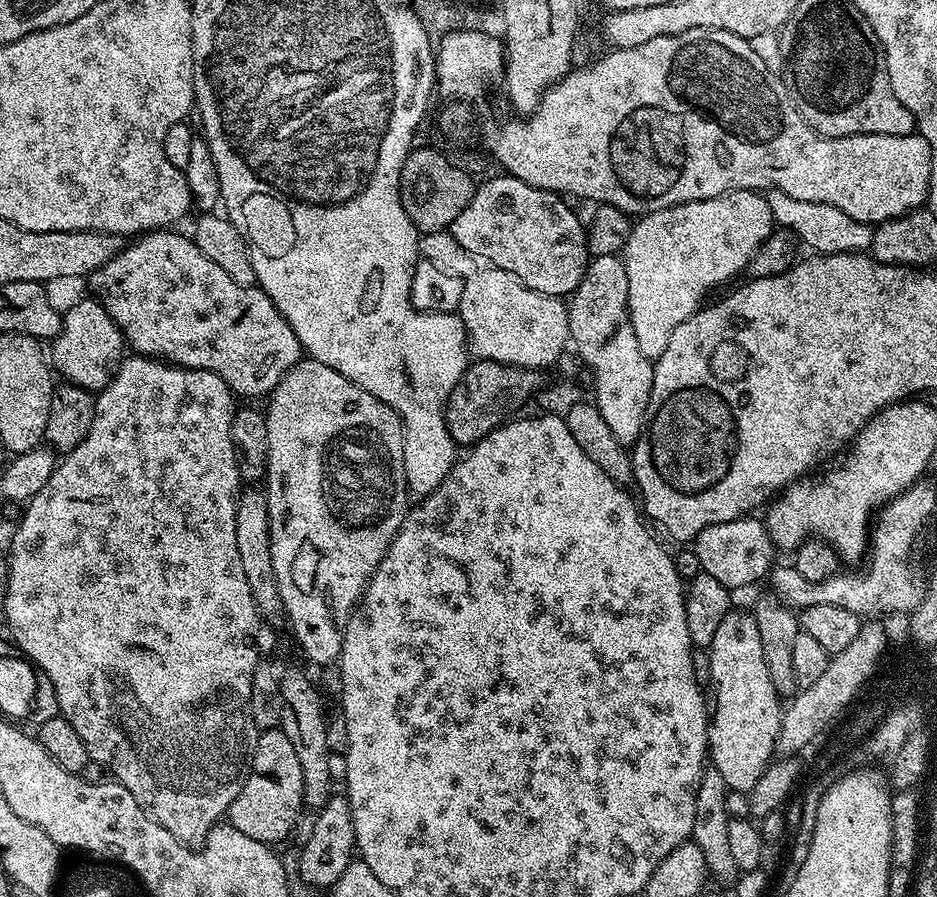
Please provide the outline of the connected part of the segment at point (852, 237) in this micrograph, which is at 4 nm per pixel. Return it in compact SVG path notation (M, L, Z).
M769 189L765 195L770 206L773 221L783 229L789 230L819 255L830 253L867 251L872 244L872 229L869 224L858 222L845 211L829 203L802 202L791 198L780 189Z

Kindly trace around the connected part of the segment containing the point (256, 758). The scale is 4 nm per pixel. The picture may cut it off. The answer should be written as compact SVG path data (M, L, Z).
M279 727L263 729L257 735L256 749L252 751L250 767L243 777L238 794L228 807L227 823L258 842L276 846L279 840L291 834L300 816L300 808L304 807L302 762L298 762L298 754L294 746L290 746L290 738L286 738Z

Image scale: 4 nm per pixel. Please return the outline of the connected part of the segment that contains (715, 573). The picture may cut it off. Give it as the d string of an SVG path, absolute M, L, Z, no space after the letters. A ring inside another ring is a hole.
M741 518L706 526L706 530L699 532L694 541L699 571L710 574L710 578L718 578L718 582L730 590L748 588L760 579L761 583L774 567L774 545L768 536L765 521L752 519L756 518Z

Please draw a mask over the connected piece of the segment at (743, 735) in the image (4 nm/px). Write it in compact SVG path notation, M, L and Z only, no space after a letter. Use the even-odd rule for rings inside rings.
M729 610L714 634L708 657L712 671L710 764L726 778L726 786L731 791L748 793L774 759L782 715L782 700L774 690L774 682L770 682L770 670L766 670L755 615L751 611Z

